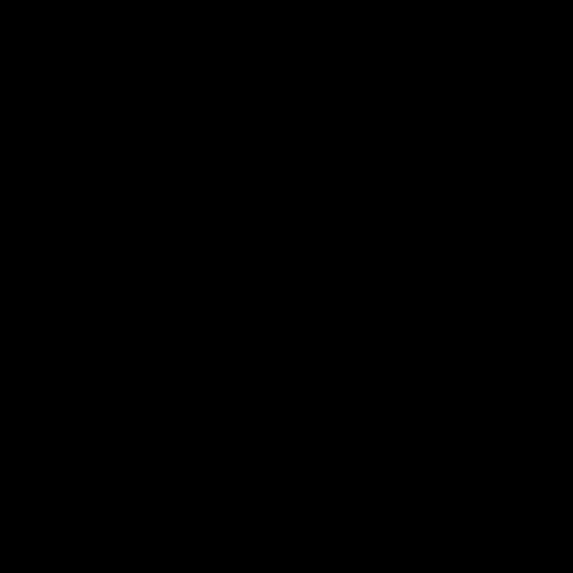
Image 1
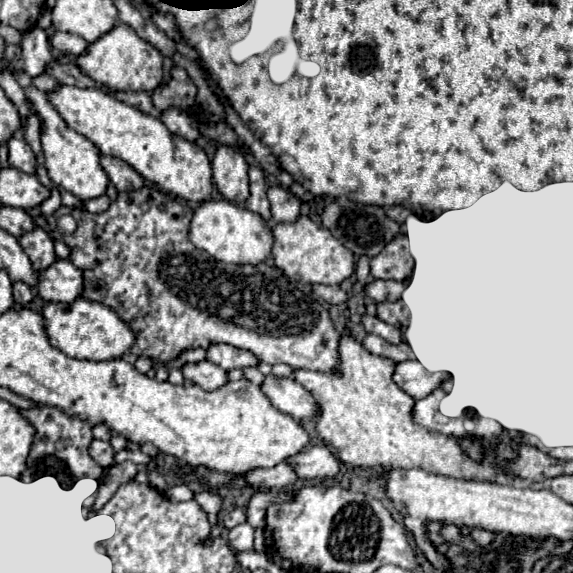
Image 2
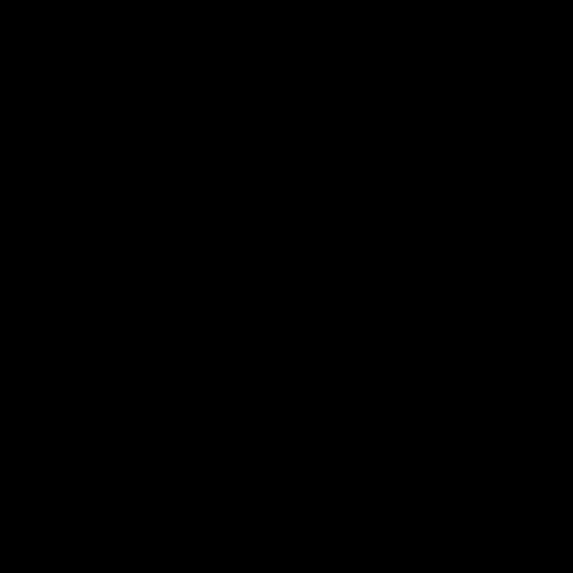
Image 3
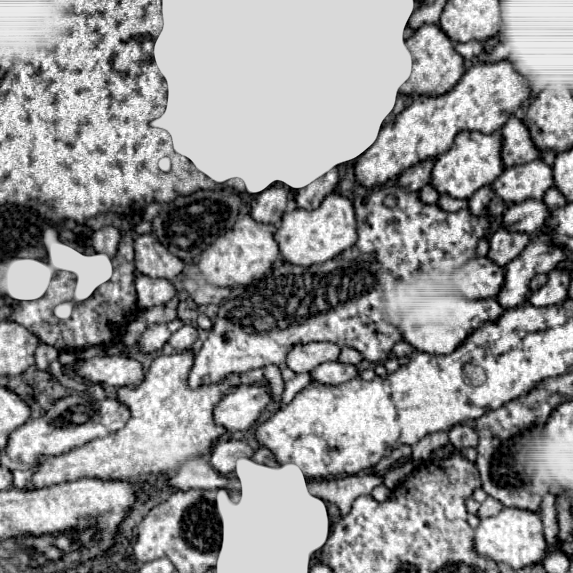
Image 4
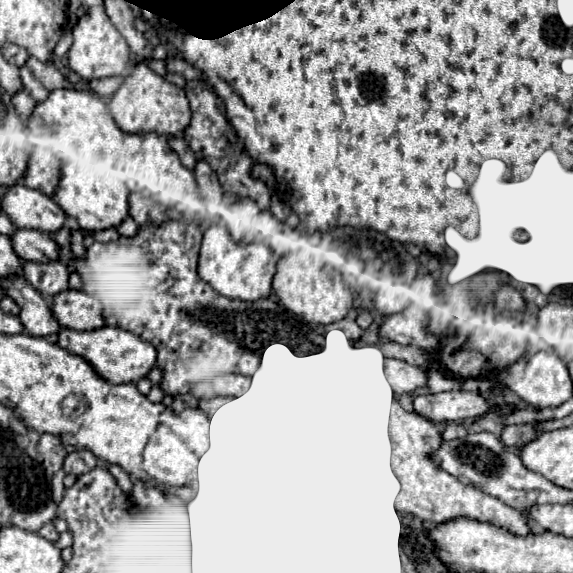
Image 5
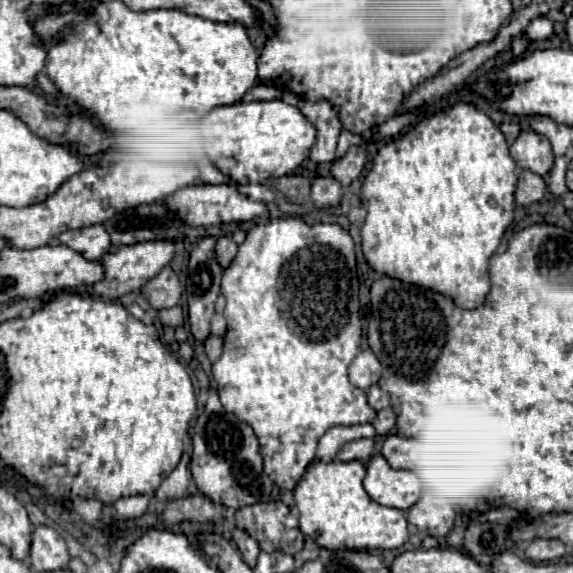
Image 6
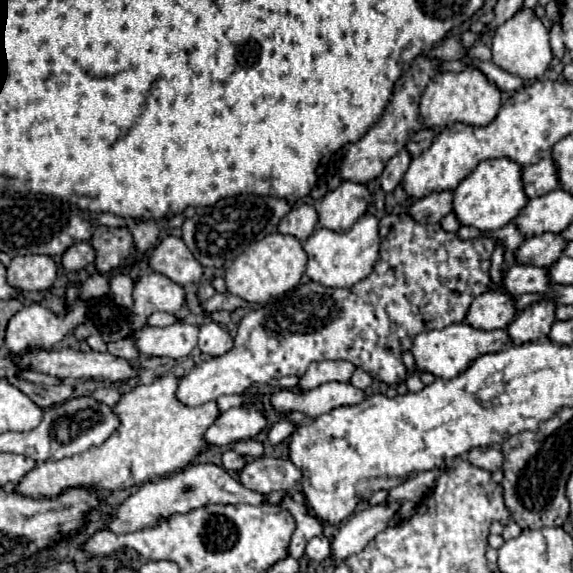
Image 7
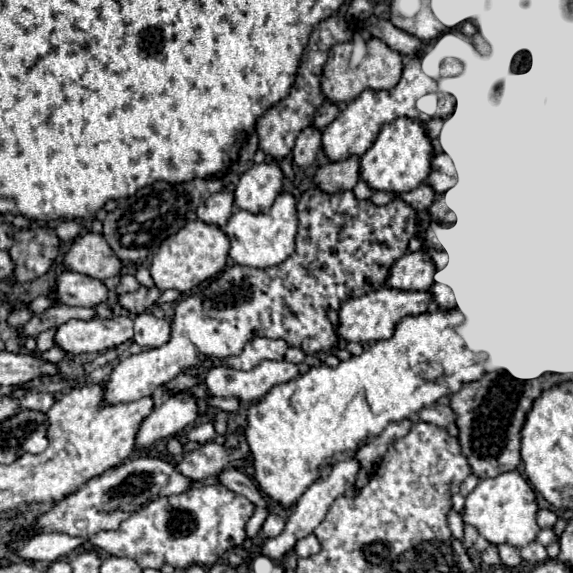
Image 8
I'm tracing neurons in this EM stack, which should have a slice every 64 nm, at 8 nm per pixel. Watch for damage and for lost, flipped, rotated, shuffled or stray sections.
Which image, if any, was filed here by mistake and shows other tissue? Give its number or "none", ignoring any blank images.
6

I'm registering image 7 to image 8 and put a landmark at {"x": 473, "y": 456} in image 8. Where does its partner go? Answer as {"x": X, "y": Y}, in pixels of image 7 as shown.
{"x": 522, "y": 502}

